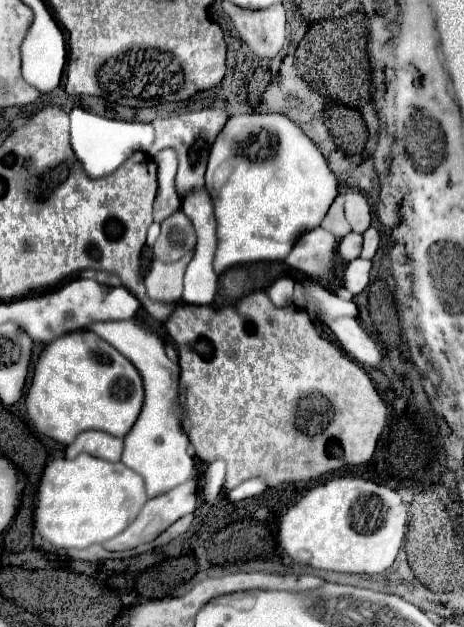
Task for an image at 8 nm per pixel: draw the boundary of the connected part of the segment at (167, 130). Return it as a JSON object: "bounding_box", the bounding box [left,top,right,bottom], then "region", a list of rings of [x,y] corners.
{"bounding_box":[150,109,228,199],"region":[[[200,109],[200,111],[192,111],[192,113],[182,113],[176,117],[168,117],[168,119],[154,119],[152,125],[156,129],[156,141],[150,147],[150,155],[166,149],[166,147],[174,147],[178,151],[178,175],[176,175],[176,191],[178,195],[184,199],[190,191],[204,187],[204,171],[206,171],[206,159],[208,159],[208,151],[218,135],[218,131],[222,129],[222,123],[226,123],[228,115],[222,109]]]}

